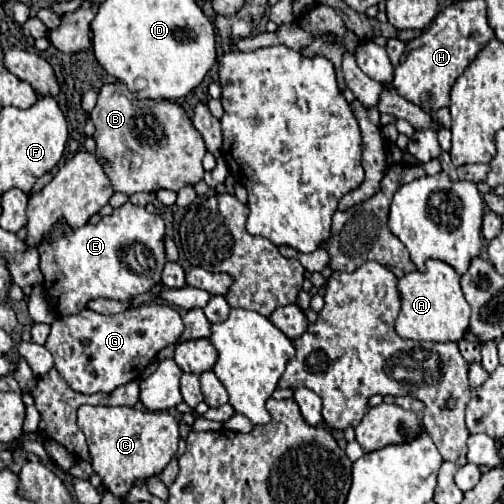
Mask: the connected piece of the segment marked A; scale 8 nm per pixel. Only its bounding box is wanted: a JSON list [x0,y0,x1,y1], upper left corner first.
[395,261,469,341]

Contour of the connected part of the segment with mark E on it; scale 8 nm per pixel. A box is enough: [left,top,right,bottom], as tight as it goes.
[39,203,167,317]

